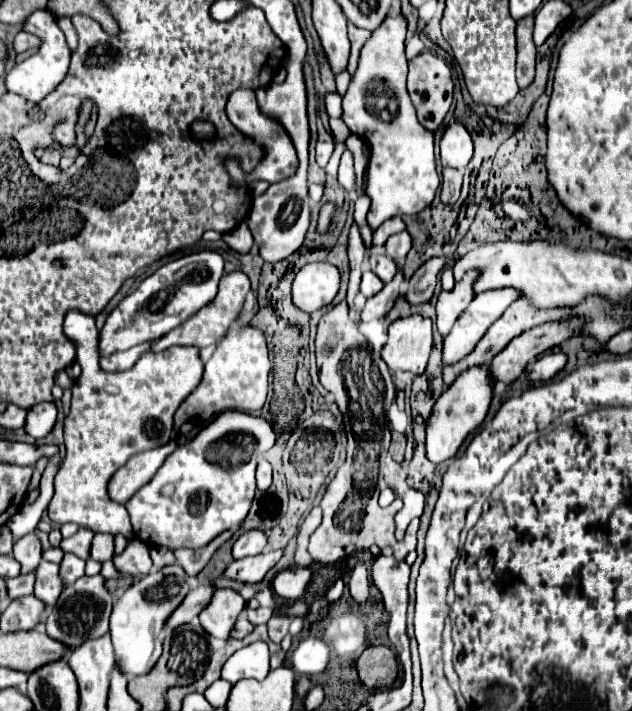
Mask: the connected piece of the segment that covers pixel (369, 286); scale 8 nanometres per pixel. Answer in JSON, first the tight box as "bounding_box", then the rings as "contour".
{"bounding_box":[360,271,384,297],"contour":[[[364,271],[364,275],[362,275],[362,287],[360,287],[360,291],[362,291],[364,297],[376,295],[382,287],[384,287],[384,283],[372,271]]]}

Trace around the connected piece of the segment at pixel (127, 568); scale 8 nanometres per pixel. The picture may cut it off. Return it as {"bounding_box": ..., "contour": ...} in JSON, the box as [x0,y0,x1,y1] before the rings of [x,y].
{"bounding_box":[114,537,152,575],"contour":[[[132,537],[126,549],[118,557],[114,557],[114,567],[122,575],[146,575],[152,569],[150,545],[140,541],[138,537]]]}

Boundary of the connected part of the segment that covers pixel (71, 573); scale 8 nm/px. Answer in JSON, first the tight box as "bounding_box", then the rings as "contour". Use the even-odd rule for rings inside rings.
{"bounding_box":[60,553,84,587],"contour":[[[66,553],[62,563],[60,563],[60,579],[62,583],[68,587],[72,585],[76,579],[80,579],[84,575],[84,559],[72,555],[72,553]]]}

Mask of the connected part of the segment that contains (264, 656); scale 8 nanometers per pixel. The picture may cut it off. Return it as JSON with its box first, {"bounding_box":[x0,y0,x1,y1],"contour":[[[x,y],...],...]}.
{"bounding_box":[222,641,270,683],"contour":[[[256,641],[240,651],[236,651],[222,667],[222,679],[238,683],[240,679],[264,679],[270,671],[268,665],[268,645]]]}

